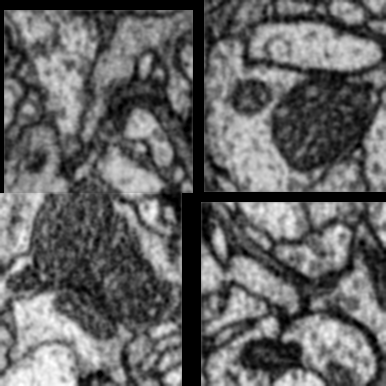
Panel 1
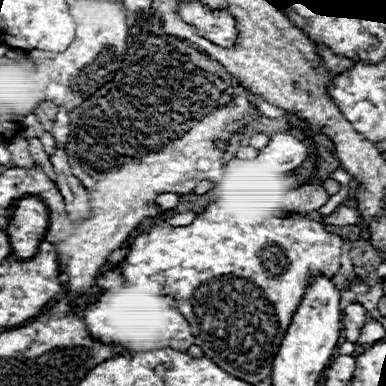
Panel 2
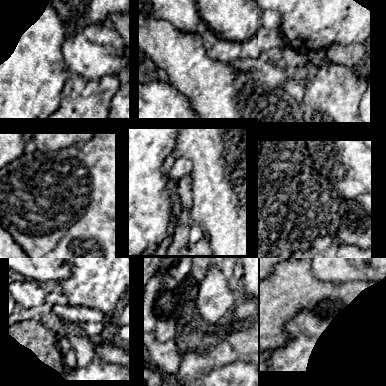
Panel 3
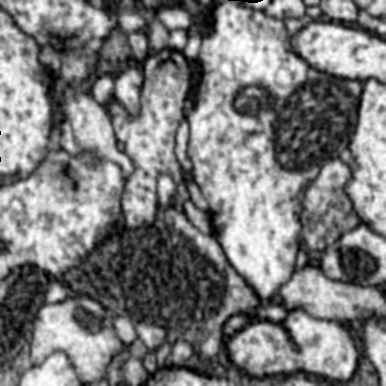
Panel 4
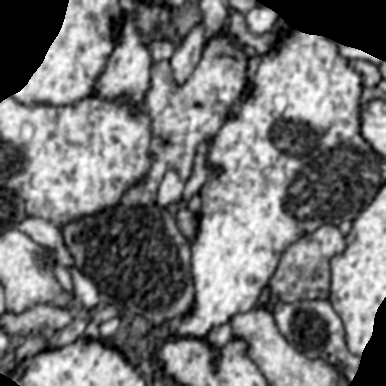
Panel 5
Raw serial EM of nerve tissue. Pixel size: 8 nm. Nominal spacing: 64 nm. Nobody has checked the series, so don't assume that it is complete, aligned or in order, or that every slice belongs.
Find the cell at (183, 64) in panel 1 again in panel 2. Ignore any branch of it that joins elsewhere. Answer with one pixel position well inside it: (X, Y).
(345, 216)

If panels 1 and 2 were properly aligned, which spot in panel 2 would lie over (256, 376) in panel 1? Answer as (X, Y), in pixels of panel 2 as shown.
(10, 209)

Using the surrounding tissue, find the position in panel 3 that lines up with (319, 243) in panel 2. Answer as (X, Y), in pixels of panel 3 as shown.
(111, 288)

